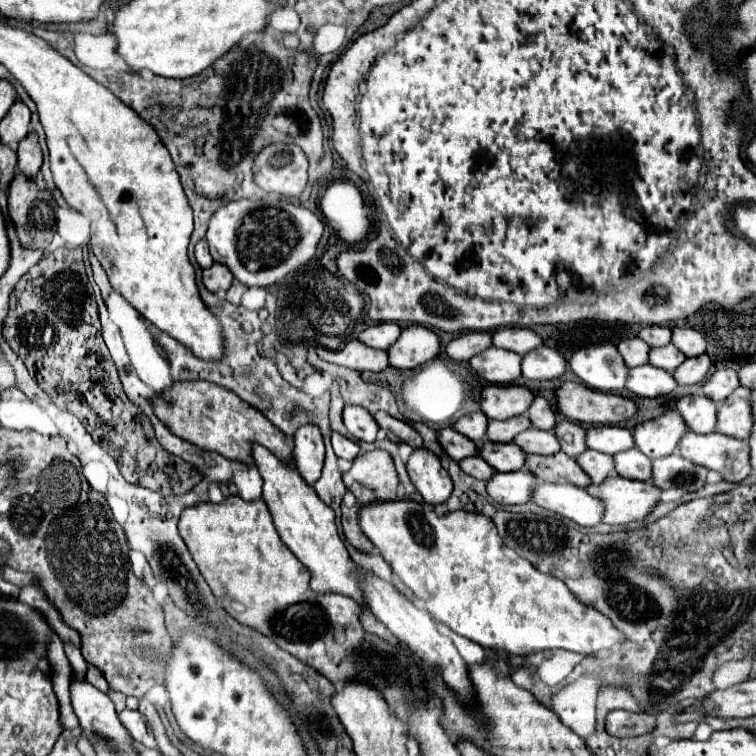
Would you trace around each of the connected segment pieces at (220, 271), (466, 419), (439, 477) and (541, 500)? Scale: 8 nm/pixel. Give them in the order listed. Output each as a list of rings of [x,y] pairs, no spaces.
[[[213,263],[209,269],[203,269],[203,283],[209,291],[217,293],[219,289],[229,289],[233,281],[233,275],[229,271],[229,267],[221,265],[221,263]]]
[[[475,411],[475,413],[469,413],[469,415],[463,415],[457,423],[455,423],[455,429],[473,439],[473,441],[481,441],[485,439],[485,431],[487,431],[487,415],[483,415],[483,411]]]
[[[425,447],[413,449],[407,461],[407,473],[417,491],[423,495],[425,503],[439,505],[449,499],[453,483],[433,451],[425,451]]]
[[[539,483],[533,493],[533,503],[559,513],[581,527],[599,525],[601,515],[605,513],[601,499],[589,495],[583,487],[573,487],[573,483]]]

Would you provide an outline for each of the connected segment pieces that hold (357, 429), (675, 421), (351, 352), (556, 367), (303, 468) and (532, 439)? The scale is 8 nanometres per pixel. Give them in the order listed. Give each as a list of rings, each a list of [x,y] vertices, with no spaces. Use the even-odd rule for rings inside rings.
[[[345,407],[343,421],[345,421],[347,431],[359,441],[375,441],[379,427],[373,415],[365,411],[365,407]]]
[[[669,411],[653,421],[645,421],[633,429],[635,445],[649,459],[659,459],[671,455],[677,449],[677,443],[687,435],[689,427],[677,411]]]
[[[359,339],[349,341],[341,351],[329,351],[325,347],[317,349],[317,355],[329,363],[337,363],[355,371],[383,371],[389,367],[389,353],[373,347],[365,347]]]
[[[539,347],[537,351],[531,351],[523,357],[521,373],[527,379],[553,381],[563,377],[567,367],[567,359],[559,351],[555,351],[553,347]]]
[[[301,425],[299,431],[293,435],[295,439],[295,465],[301,477],[313,485],[323,467],[323,457],[325,457],[325,445],[319,427],[313,425]]]
[[[527,429],[527,431],[519,433],[513,439],[513,443],[517,443],[525,453],[537,453],[537,455],[553,455],[549,451],[559,453],[559,449],[561,449],[553,431],[541,431],[541,429]]]

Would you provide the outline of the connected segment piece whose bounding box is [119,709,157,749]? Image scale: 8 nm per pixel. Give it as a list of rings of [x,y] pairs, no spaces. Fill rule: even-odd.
[[[125,709],[125,711],[119,713],[119,719],[121,719],[121,723],[127,727],[127,731],[133,735],[133,739],[135,739],[137,743],[143,743],[145,747],[151,747],[151,749],[157,747],[157,741],[155,741],[155,737],[153,737],[153,733],[147,729],[145,717],[143,717],[139,711]]]

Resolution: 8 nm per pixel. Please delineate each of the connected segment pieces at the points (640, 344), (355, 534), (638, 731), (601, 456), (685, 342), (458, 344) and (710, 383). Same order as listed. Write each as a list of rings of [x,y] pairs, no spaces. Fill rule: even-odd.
[[[639,337],[625,339],[617,347],[619,347],[619,351],[621,351],[621,355],[629,367],[639,367],[639,365],[649,363],[651,347],[643,339],[639,339]]]
[[[343,505],[341,525],[343,525],[345,539],[347,539],[355,549],[365,551],[365,553],[373,553],[373,543],[365,537],[365,533],[363,533],[361,527],[359,527],[359,505],[355,505],[355,507],[351,507],[351,509]]]
[[[611,711],[607,715],[607,731],[615,737],[629,737],[629,735],[645,735],[655,731],[655,717],[643,713],[629,713],[629,711]]]
[[[589,449],[589,451],[581,453],[575,461],[591,477],[591,481],[595,485],[603,483],[609,477],[609,473],[613,473],[613,457],[605,455],[605,453],[599,453],[599,451]]]
[[[675,327],[673,329],[673,341],[679,351],[683,351],[687,357],[697,357],[705,353],[705,339],[701,333],[697,333],[691,327]]]
[[[471,331],[471,333],[463,333],[457,339],[453,339],[447,345],[447,355],[455,361],[469,361],[471,355],[479,355],[481,351],[489,349],[491,345],[493,345],[491,333]]]
[[[719,369],[719,371],[715,371],[715,373],[707,379],[707,383],[705,383],[705,387],[703,387],[703,393],[705,393],[709,399],[713,399],[715,405],[721,405],[739,385],[741,385],[741,383],[739,383],[739,379],[737,379],[737,371],[735,371],[735,369]]]

